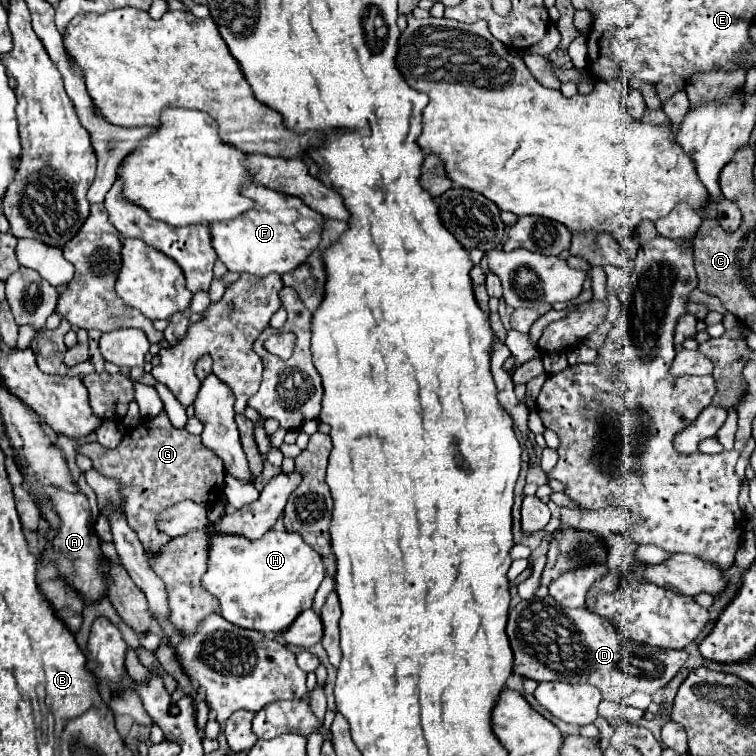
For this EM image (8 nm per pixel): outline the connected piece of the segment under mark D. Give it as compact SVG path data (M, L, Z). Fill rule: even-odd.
M551 596L521 600L509 612L507 636L517 674L537 682L591 682L601 690L603 700L613 702L621 702L635 690L647 694L661 690L689 660L685 650L659 650L623 638L607 618L585 608L567 610Z

